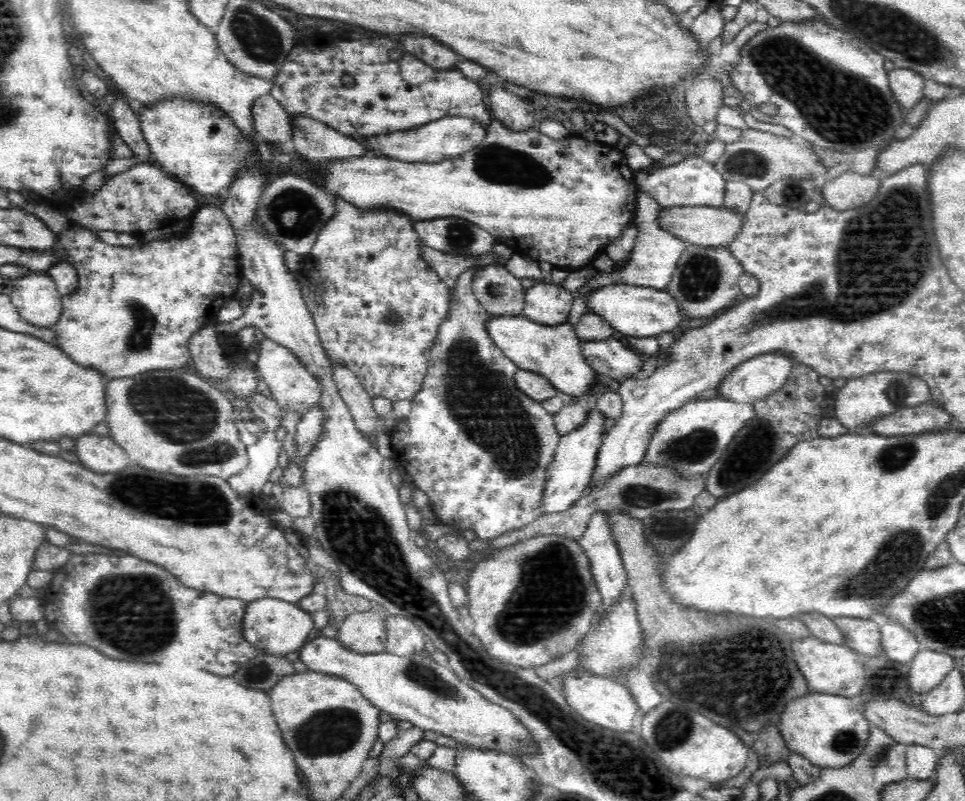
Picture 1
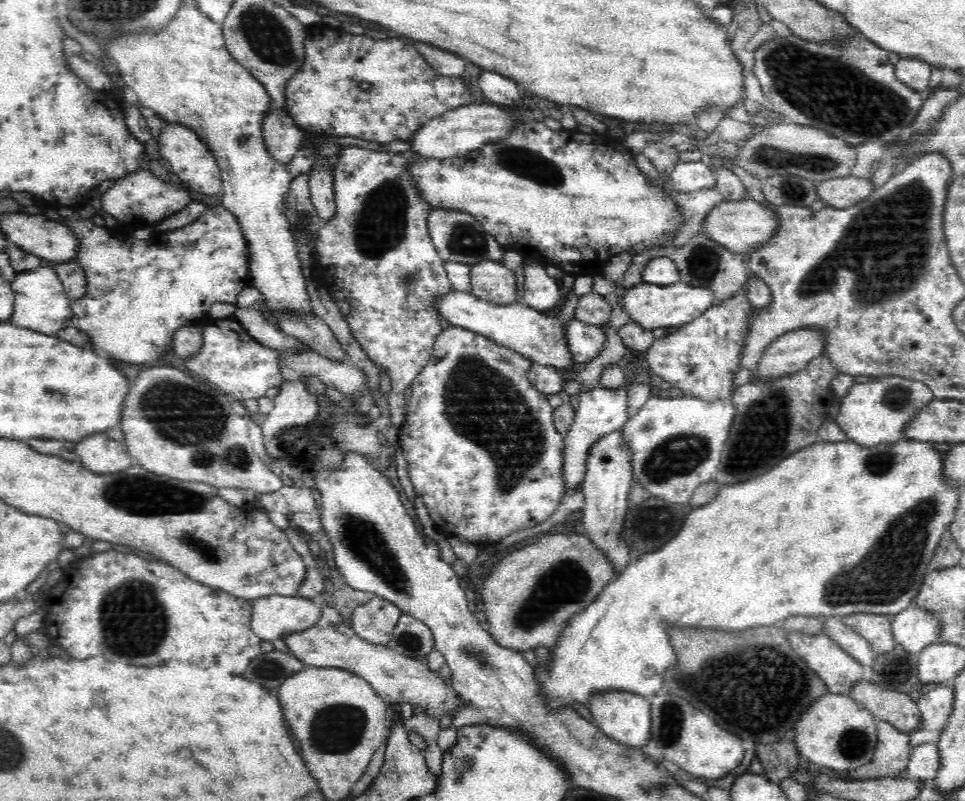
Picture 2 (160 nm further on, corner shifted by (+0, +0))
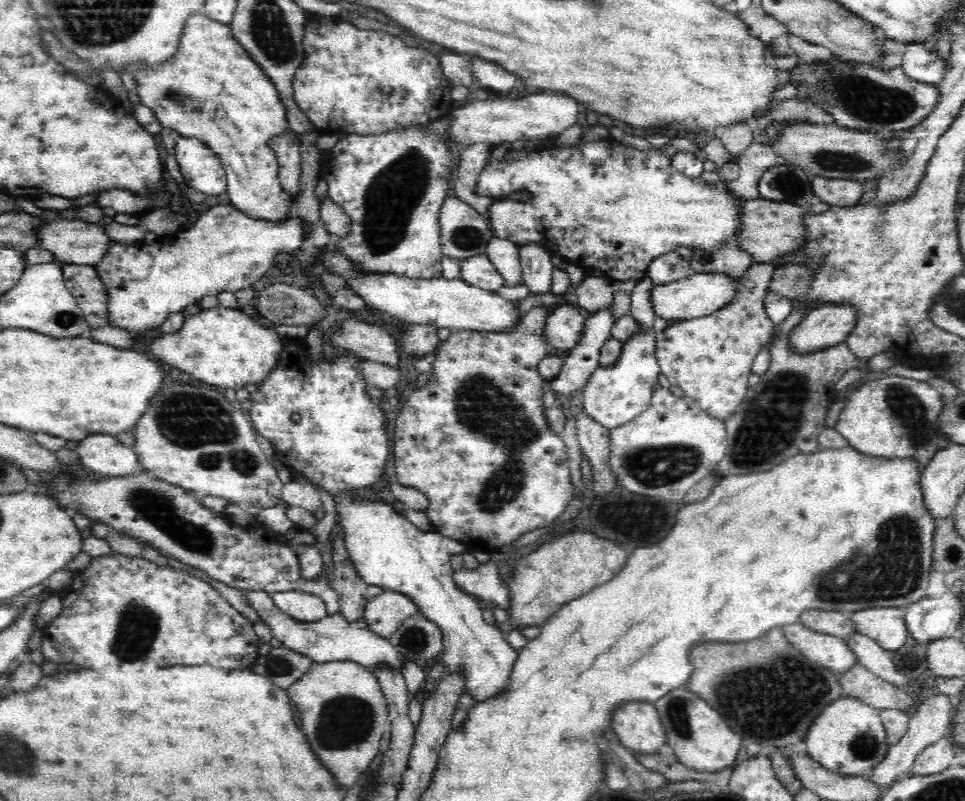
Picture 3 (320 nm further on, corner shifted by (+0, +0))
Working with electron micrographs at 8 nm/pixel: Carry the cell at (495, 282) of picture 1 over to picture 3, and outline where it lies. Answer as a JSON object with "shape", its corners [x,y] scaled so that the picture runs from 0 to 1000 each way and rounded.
{"shape":[[[504,317],[480,322],[477,335],[477,348],[487,357],[510,365],[522,357],[519,342]]]}

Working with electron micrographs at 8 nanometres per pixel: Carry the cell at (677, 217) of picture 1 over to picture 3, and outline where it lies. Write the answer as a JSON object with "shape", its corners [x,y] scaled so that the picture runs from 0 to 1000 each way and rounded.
{"shape":[[[785,246],[772,248],[766,255],[767,282],[763,290],[762,303],[766,302],[766,310],[777,316],[785,328],[796,328],[822,313],[832,303],[835,288],[831,286],[831,262],[829,256],[819,252],[806,252]]]}

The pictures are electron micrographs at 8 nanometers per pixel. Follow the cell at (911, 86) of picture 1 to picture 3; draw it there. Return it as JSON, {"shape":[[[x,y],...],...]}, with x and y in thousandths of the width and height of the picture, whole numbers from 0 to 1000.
{"shape":[[[964,56],[940,57],[935,70],[935,87],[939,95],[972,107],[980,92],[982,77],[976,75],[970,60]]]}

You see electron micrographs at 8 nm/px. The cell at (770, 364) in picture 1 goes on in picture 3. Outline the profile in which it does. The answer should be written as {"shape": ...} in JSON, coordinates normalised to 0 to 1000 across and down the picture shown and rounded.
{"shape":[[[850,382],[838,390],[832,400],[819,413],[817,433],[825,441],[840,441],[875,428],[886,403],[886,387],[880,382]]]}

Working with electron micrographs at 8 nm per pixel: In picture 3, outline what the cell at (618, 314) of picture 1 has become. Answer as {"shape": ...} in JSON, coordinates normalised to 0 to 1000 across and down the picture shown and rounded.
{"shape":[[[719,341],[713,347],[679,356],[675,360],[673,375],[679,395],[694,398],[718,398],[732,395],[751,383],[765,368],[765,347],[746,341]]]}

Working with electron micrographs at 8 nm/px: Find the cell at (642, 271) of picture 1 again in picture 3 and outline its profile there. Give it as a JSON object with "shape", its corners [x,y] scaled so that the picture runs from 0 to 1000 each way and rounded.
{"shape":[[[701,313],[678,322],[670,340],[674,350],[680,356],[707,350],[718,342],[719,336],[715,333],[715,326],[709,325]]]}

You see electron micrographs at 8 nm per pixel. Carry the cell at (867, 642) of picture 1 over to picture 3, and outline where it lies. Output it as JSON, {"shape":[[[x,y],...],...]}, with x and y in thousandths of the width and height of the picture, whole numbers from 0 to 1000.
{"shape":[[[902,759],[882,769],[890,792],[904,797],[915,811],[928,813],[941,800],[937,759]]]}

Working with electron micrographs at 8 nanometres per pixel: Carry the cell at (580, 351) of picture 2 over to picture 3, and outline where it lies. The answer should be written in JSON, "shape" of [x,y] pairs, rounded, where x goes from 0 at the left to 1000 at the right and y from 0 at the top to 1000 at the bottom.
{"shape":[[[591,377],[578,381],[565,395],[562,417],[572,434],[590,439],[601,424],[606,400],[607,391],[599,388]]]}

